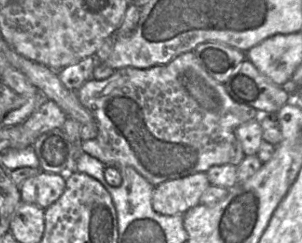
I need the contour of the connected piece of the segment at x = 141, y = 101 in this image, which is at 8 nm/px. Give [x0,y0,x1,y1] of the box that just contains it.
[76,51,260,187]

